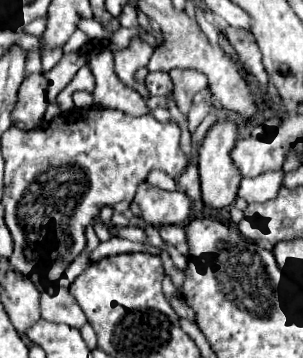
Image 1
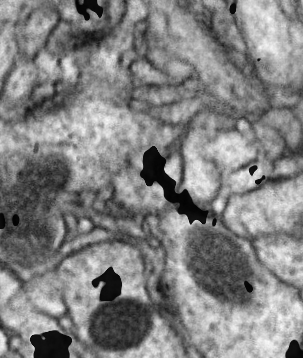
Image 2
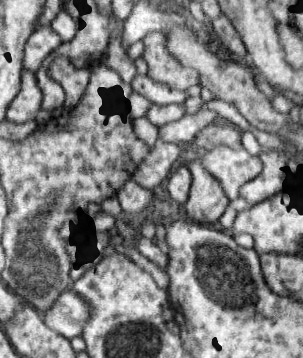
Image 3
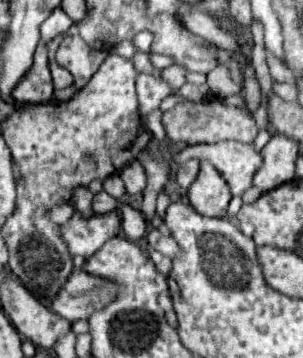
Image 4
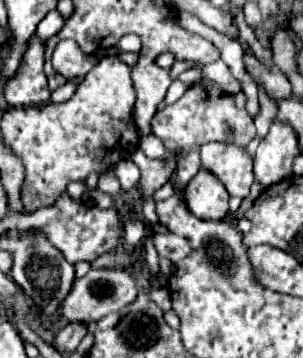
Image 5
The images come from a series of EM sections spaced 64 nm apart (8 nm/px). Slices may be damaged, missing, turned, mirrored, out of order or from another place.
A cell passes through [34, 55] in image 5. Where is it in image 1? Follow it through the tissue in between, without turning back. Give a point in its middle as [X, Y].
[31, 104]

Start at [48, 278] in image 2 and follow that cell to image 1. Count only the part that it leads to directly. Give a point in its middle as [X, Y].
[56, 306]

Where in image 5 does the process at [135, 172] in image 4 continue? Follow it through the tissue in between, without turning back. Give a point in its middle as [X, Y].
[129, 174]

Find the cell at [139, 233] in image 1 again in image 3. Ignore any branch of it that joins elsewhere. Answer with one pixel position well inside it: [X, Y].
[150, 252]

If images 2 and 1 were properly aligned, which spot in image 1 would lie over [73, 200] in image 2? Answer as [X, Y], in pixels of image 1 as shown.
[92, 210]

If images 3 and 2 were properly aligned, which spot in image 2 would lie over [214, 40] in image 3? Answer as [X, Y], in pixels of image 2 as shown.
[215, 25]

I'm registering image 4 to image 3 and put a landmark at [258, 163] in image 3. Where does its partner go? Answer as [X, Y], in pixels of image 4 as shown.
[266, 154]

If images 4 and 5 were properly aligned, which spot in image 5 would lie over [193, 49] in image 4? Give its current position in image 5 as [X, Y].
[187, 49]

